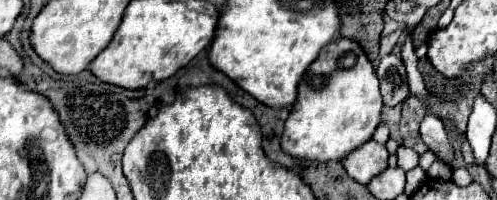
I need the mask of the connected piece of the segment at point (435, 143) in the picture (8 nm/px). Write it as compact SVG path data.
M427 113L421 121L421 137L425 141L425 145L445 163L451 161L453 157L453 147L449 143L449 137L447 137L447 131L443 127L443 121L433 115L433 113Z

